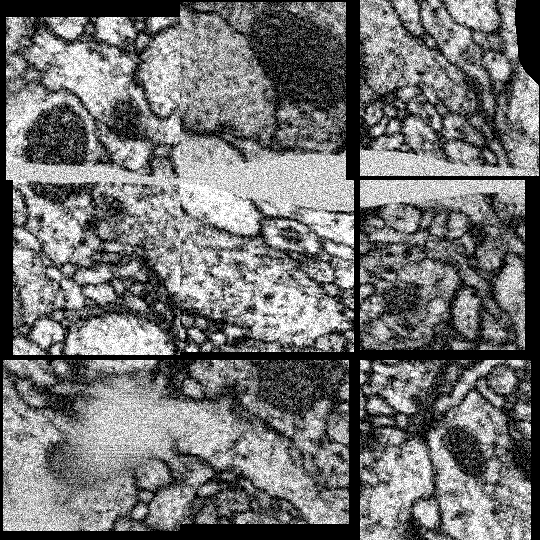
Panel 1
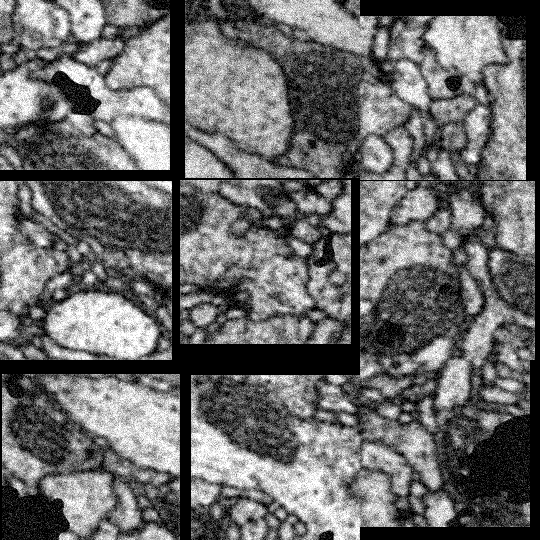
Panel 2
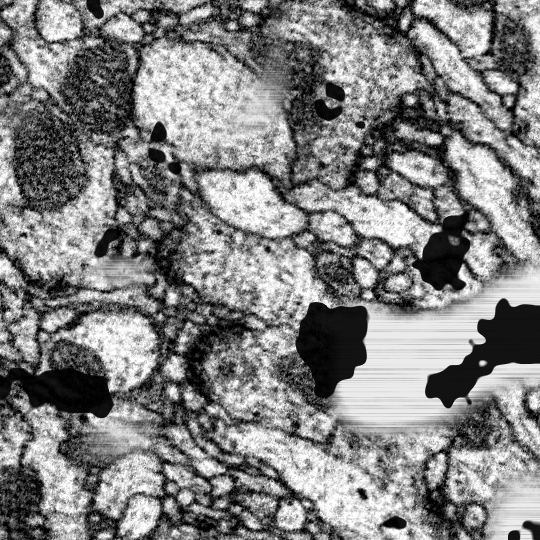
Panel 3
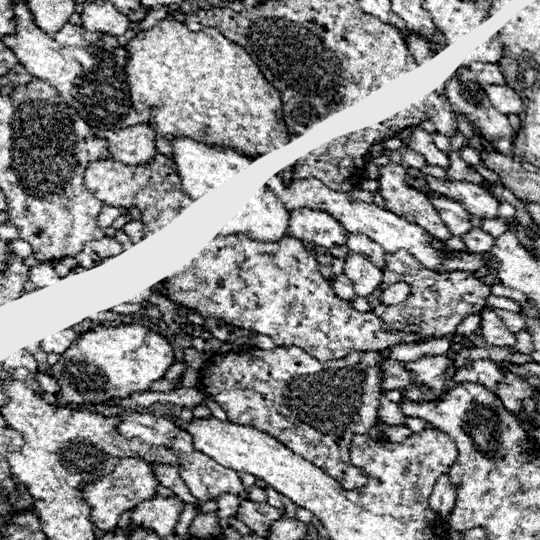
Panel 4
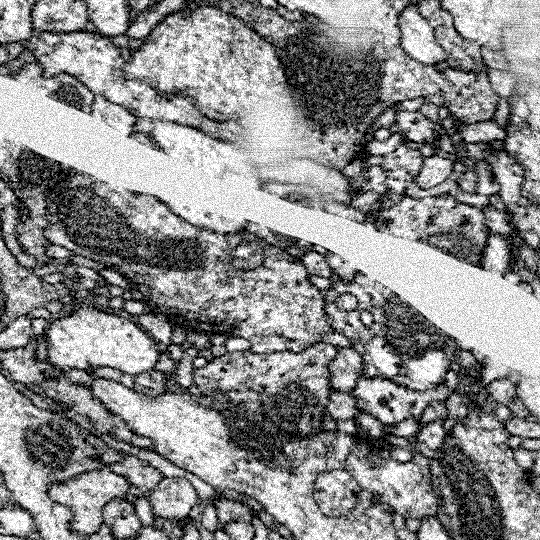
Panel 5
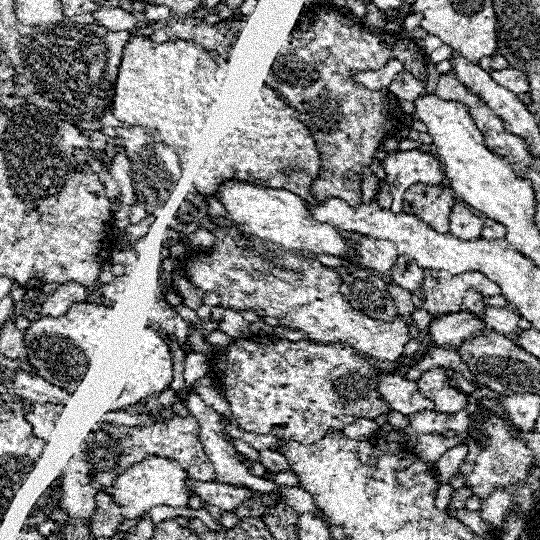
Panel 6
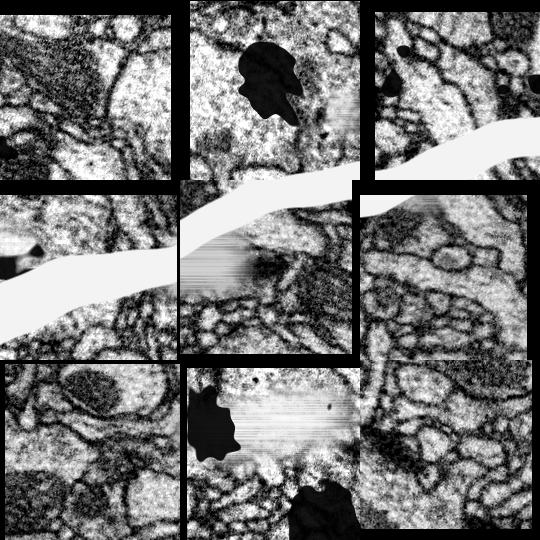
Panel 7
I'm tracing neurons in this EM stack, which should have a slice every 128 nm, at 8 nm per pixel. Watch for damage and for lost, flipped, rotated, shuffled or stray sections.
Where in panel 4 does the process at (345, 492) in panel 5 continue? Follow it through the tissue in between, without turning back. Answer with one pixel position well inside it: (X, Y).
(317, 409)

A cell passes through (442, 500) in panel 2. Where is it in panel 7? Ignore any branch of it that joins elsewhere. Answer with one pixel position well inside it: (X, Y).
(434, 445)

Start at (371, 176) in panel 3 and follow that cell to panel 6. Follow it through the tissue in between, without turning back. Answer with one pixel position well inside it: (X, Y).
(384, 198)

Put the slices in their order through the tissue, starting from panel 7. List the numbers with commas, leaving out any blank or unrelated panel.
7, 6, 3, 4, 1, 5, 2

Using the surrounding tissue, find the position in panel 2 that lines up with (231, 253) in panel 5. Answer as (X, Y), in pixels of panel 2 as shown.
(228, 221)

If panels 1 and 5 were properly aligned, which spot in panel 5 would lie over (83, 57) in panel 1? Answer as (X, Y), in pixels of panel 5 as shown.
(83, 46)

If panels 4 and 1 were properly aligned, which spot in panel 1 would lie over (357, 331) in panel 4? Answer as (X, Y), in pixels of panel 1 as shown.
(342, 317)

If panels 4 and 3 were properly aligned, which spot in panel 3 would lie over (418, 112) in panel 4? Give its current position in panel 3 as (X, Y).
(411, 100)

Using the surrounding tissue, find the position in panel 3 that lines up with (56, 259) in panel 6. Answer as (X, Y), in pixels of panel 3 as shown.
(70, 267)

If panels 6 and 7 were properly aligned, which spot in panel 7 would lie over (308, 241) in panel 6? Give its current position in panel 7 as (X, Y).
(280, 237)

